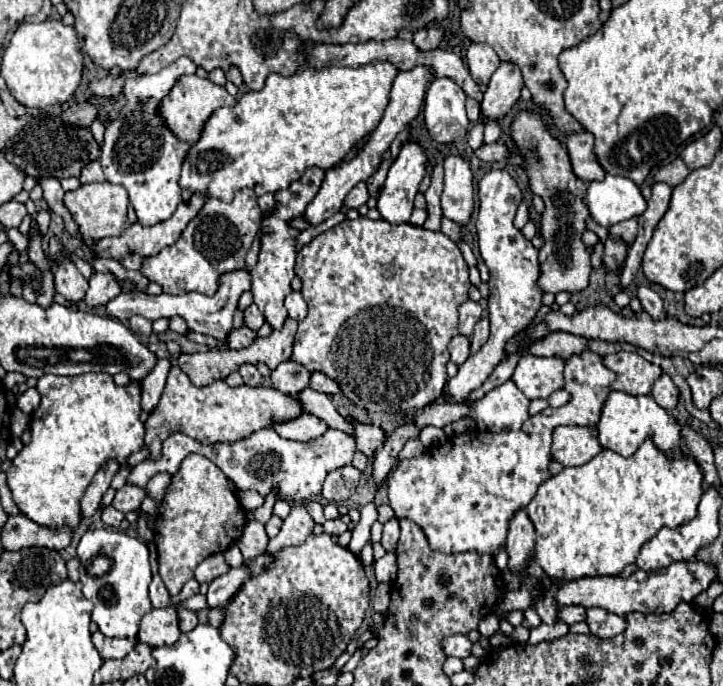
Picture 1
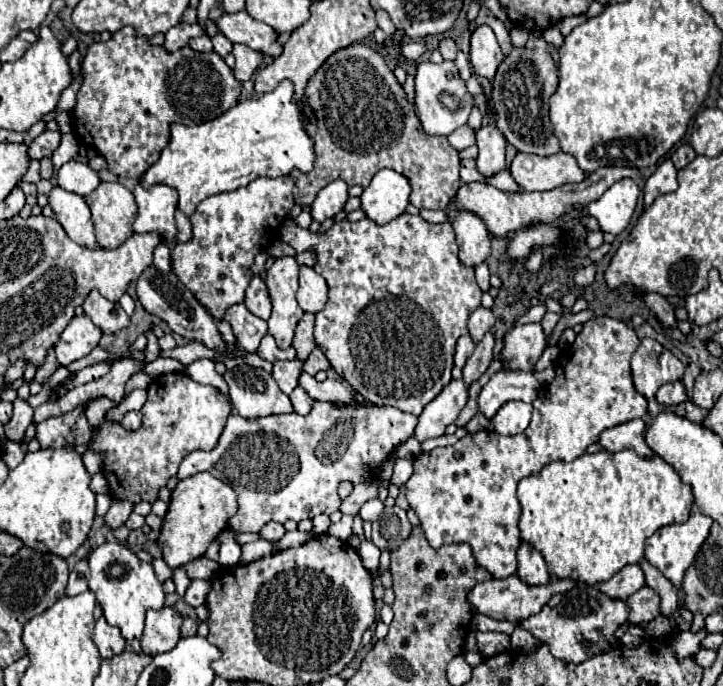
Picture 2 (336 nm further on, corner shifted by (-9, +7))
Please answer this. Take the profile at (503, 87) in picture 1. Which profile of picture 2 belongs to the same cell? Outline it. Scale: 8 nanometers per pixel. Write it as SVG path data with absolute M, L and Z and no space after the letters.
M489 123L483 129L477 131L477 147L479 147L479 157L477 157L477 167L483 175L495 175L503 171L505 165L505 135L497 129L497 125Z

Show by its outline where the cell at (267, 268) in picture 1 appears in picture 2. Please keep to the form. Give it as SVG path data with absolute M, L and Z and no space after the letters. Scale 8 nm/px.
M293 257L275 259L273 267L267 271L267 289L273 303L273 313L269 323L269 333L275 337L281 349L287 349L293 339L293 331L303 317L303 309L295 301L299 265Z

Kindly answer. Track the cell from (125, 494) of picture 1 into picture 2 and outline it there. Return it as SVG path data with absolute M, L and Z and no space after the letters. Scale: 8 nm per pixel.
M113 499L107 515L105 515L105 523L107 527L119 527L127 521L127 517L133 511L133 503L129 499Z

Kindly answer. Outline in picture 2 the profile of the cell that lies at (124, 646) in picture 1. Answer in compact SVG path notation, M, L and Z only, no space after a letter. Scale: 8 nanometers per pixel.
M101 617L95 625L95 633L93 633L93 641L101 653L101 657L113 657L123 653L125 649L125 639L121 635L121 631L113 625L109 625L105 621L105 617Z

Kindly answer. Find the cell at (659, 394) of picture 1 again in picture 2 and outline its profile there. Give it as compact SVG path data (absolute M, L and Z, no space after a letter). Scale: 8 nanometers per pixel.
M673 381L673 383L667 383L663 385L659 391L657 391L657 401L661 405L679 405L683 401L687 401L687 391L685 391L685 385L681 381Z

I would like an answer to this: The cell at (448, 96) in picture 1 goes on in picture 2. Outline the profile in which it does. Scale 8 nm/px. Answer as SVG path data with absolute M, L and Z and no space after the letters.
M423 61L417 67L415 75L415 107L419 121L429 135L449 135L457 127L465 125L471 109L473 109L473 97L469 95L465 81L459 77L459 69L453 61L443 61L441 65L435 65L431 61Z

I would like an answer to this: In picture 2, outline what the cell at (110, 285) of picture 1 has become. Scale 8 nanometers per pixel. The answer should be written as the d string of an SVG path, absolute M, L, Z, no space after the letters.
M73 317L69 321L69 325L65 327L65 331L59 337L59 343L55 345L55 355L57 361L67 367L77 359L83 359L85 355L91 353L93 347L97 347L99 339L101 339L103 331L87 317Z

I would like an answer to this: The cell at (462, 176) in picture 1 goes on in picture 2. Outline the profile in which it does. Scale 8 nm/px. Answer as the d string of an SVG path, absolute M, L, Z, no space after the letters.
M459 211L453 219L453 229L459 243L459 257L465 265L479 265L491 253L491 241L487 225L471 211Z

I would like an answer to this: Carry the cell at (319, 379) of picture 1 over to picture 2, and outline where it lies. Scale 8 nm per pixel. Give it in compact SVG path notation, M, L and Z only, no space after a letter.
M315 347L313 353L307 357L303 371L309 373L309 375L315 375L315 373L319 373L319 371L329 371L329 369L331 369L331 365L329 365L327 357L323 355L323 351L321 351L319 347Z

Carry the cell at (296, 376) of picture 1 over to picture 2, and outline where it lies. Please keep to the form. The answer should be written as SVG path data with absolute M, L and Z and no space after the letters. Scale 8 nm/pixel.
M275 361L273 365L273 379L277 381L283 393L291 393L299 385L299 375L303 373L303 361Z

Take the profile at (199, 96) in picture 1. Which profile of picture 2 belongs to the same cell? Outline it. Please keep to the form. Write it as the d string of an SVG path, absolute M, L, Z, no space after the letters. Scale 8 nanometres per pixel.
M125 27L121 33L113 33L107 43L93 43L83 59L83 85L77 93L75 105L75 127L79 133L79 123L87 129L87 141L107 159L109 171L113 171L119 181L141 177L169 145L171 125L201 125L211 121L231 109L239 95L241 83L235 79L233 69L217 53L193 53L193 49L183 47L177 53L165 53L163 47L149 45L147 39L133 37L133 29Z

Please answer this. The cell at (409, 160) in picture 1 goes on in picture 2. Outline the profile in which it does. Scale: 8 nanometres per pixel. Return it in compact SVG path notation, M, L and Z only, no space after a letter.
M381 169L361 195L361 209L369 219L385 225L405 213L409 205L411 183L393 169Z

